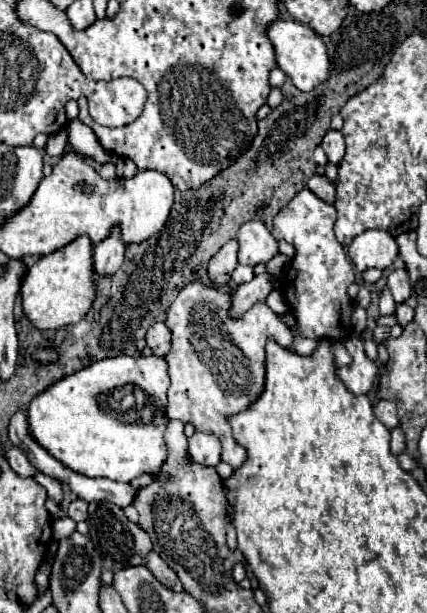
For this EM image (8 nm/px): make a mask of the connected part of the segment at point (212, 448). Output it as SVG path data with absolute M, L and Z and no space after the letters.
M196 431L188 439L188 455L190 455L192 463L218 465L220 463L220 443L214 435Z

